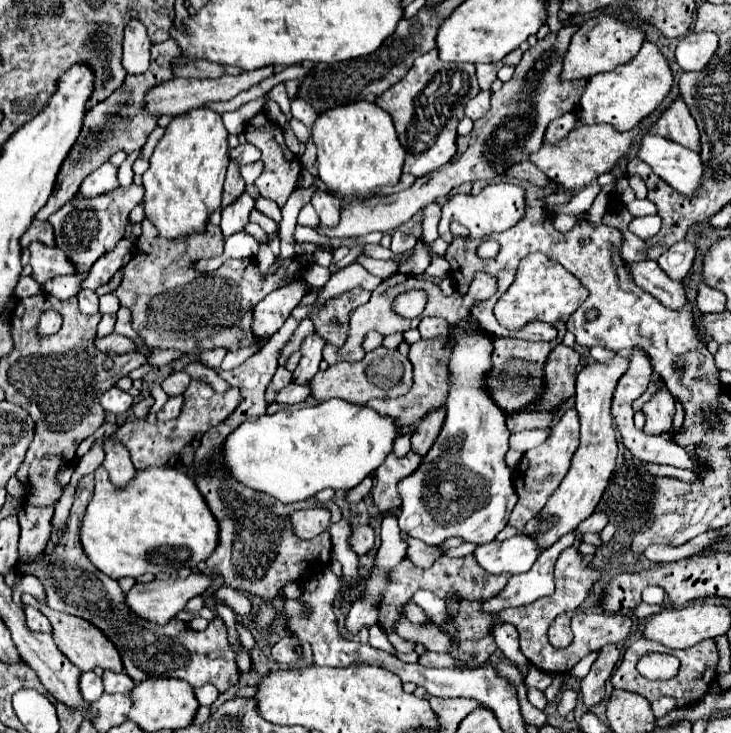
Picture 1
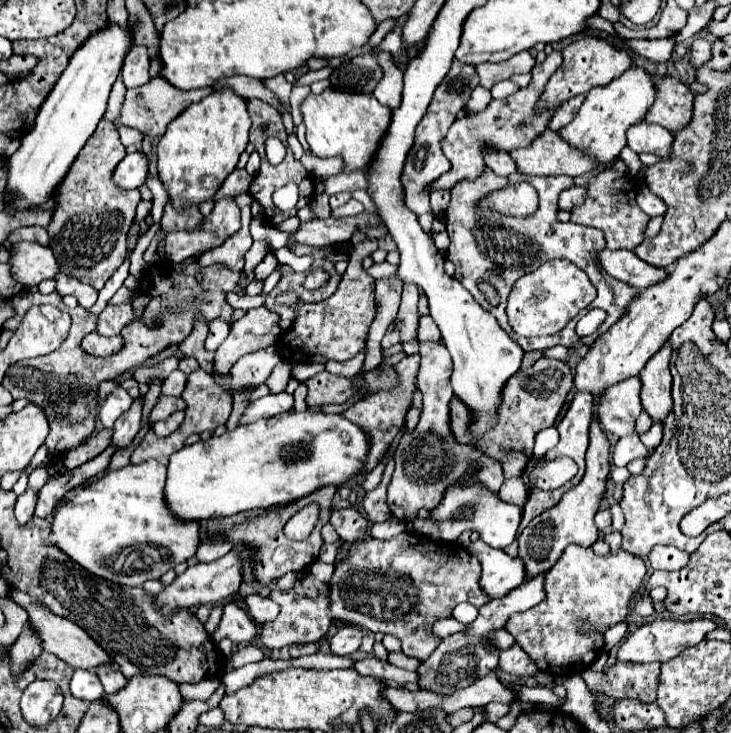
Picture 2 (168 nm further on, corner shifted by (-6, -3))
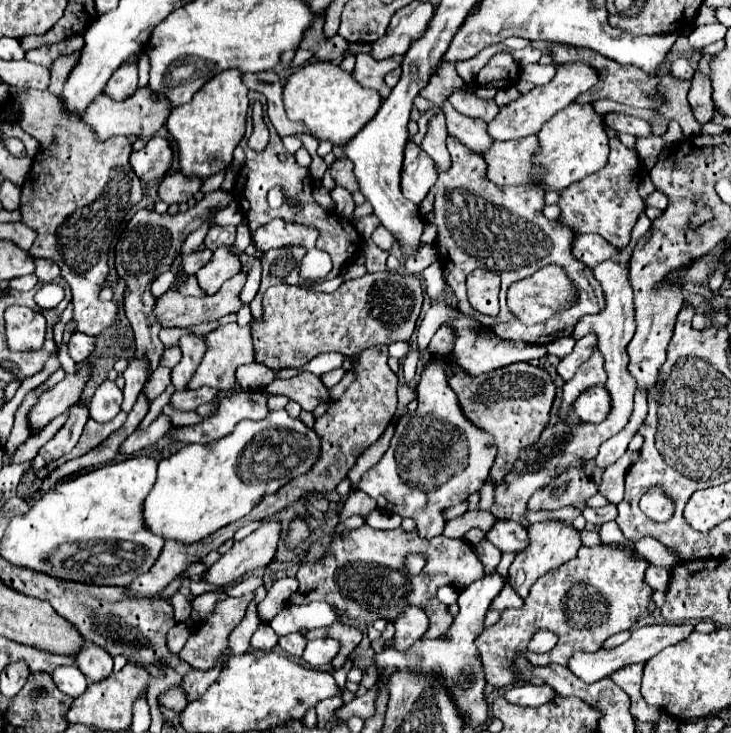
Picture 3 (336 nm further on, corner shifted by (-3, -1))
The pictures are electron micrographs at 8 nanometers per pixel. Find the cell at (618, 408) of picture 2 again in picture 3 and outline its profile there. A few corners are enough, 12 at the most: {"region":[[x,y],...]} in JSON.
{"region":[[603,385],[589,387],[573,401],[581,421],[601,423],[609,413]]}

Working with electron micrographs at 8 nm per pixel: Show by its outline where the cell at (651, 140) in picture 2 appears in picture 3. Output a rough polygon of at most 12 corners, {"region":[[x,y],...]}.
{"region":[[605,113],[605,125],[629,135],[651,135],[645,119]]}

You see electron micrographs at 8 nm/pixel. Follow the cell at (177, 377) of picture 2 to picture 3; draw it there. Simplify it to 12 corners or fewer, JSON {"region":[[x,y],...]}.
{"region":[[157,367],[143,385],[149,401],[171,383],[171,369]]}

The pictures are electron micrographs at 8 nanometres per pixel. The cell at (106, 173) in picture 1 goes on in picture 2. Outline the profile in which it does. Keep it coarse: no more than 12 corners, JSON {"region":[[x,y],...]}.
{"region":[[140,153],[126,155],[112,181],[122,189],[144,183],[150,161]]}

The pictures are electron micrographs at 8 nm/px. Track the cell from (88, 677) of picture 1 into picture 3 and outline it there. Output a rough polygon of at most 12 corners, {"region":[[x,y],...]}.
{"region":[[75,665],[57,667],[51,679],[69,697],[87,689]]}

